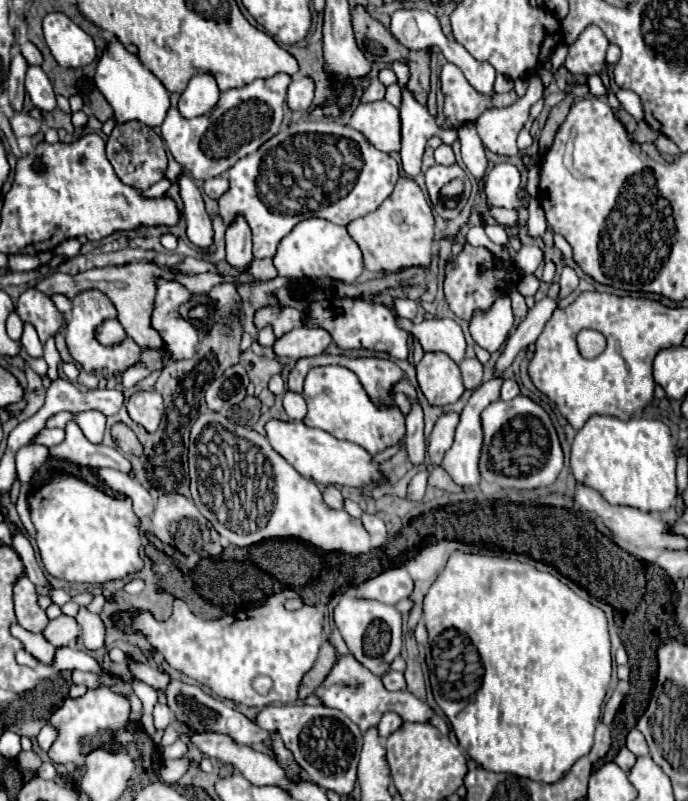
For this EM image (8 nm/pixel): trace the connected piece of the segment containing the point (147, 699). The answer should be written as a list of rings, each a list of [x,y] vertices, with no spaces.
[[[129,682],[129,684],[133,688],[133,692],[139,696],[139,700],[143,702],[143,718],[141,718],[141,722],[143,722],[147,734],[153,736],[155,728],[153,728],[151,712],[153,712],[153,706],[157,704],[157,700],[159,700],[159,690],[155,690],[155,688],[151,688],[149,684],[143,684],[143,682]]]

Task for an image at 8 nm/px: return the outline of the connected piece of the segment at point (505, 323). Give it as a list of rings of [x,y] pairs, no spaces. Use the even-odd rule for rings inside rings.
[[[501,296],[501,300],[495,300],[493,308],[489,312],[475,312],[471,320],[471,336],[473,340],[485,348],[487,352],[495,354],[505,344],[509,330],[513,328],[513,312],[511,312],[511,300],[509,296]]]

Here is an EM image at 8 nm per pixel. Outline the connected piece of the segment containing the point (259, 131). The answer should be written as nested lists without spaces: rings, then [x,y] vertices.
[[[277,74],[269,80],[255,80],[247,86],[227,90],[209,114],[189,120],[183,118],[177,108],[171,108],[161,124],[161,138],[167,142],[173,158],[195,178],[207,180],[221,176],[239,158],[253,154],[265,140],[279,132],[289,82],[289,76]]]

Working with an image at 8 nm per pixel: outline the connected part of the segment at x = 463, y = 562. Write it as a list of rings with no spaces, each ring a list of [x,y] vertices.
[[[455,550],[449,556],[445,570],[433,582],[433,586],[429,588],[423,600],[423,616],[425,616],[425,626],[429,632],[427,666],[429,666],[435,702],[447,714],[461,748],[477,764],[481,764],[485,770],[491,770],[491,772],[509,772],[521,778],[531,778],[531,780],[541,780],[541,782],[551,784],[553,780],[559,780],[581,756],[589,752],[589,748],[593,746],[593,732],[601,714],[601,704],[605,700],[611,680],[611,643],[609,632],[607,632],[607,618],[599,606],[593,606],[585,598],[577,596],[557,576],[549,572],[541,572],[525,562],[505,558],[505,556],[489,556],[489,554],[479,554],[479,552]]]

